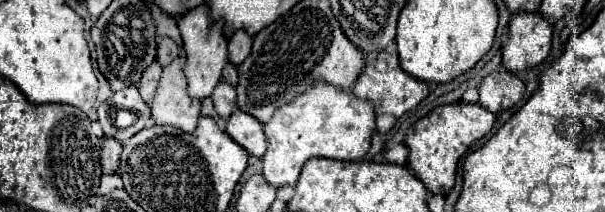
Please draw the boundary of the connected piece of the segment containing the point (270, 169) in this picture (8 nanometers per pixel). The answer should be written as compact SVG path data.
M317 82L311 86L311 90L299 94L293 102L281 106L275 110L273 118L265 124L265 136L267 136L267 152L263 156L263 176L271 186L285 186L295 184L301 166L315 156L323 158L335 158L335 160L363 160L365 154L371 148L371 138L375 132L375 106L367 98L355 96L351 90L341 90L333 84Z

